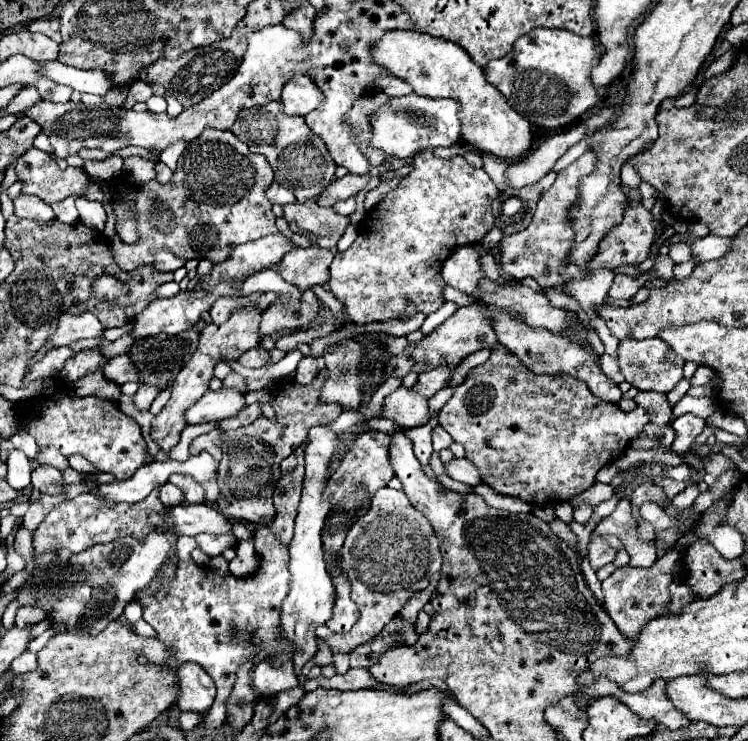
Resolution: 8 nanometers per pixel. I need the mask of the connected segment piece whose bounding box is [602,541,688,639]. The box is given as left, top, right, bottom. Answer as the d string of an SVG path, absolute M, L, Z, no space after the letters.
M678 541L678 545L664 557L660 557L656 561L656 565L652 565L652 569L636 569L636 567L617 568L606 579L606 583L602 583L602 591L606 595L604 599L604 609L606 613L612 617L612 621L616 623L616 627L628 637L628 639L636 639L638 631L654 617L662 615L666 603L670 601L670 591L668 585L674 581L672 571L676 561L680 559L680 553L684 553L688 545L684 541Z

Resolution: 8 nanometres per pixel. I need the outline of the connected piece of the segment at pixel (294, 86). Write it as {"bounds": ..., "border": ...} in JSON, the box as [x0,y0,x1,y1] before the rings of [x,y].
{"bounds":[280,75,324,117],"border":[[[296,75],[284,85],[280,101],[284,103],[286,115],[302,115],[304,117],[322,105],[324,95],[316,87],[316,83],[310,81],[308,75]]]}

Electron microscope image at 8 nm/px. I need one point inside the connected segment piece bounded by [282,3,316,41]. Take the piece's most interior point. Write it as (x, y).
(300, 20)

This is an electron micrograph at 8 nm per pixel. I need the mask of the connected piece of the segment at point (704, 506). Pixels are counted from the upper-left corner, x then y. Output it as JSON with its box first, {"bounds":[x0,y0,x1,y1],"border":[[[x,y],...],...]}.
{"bounds":[695,489,715,513],"border":[[[708,489],[695,500],[695,510],[698,513],[704,513],[715,502],[713,493]]]}

